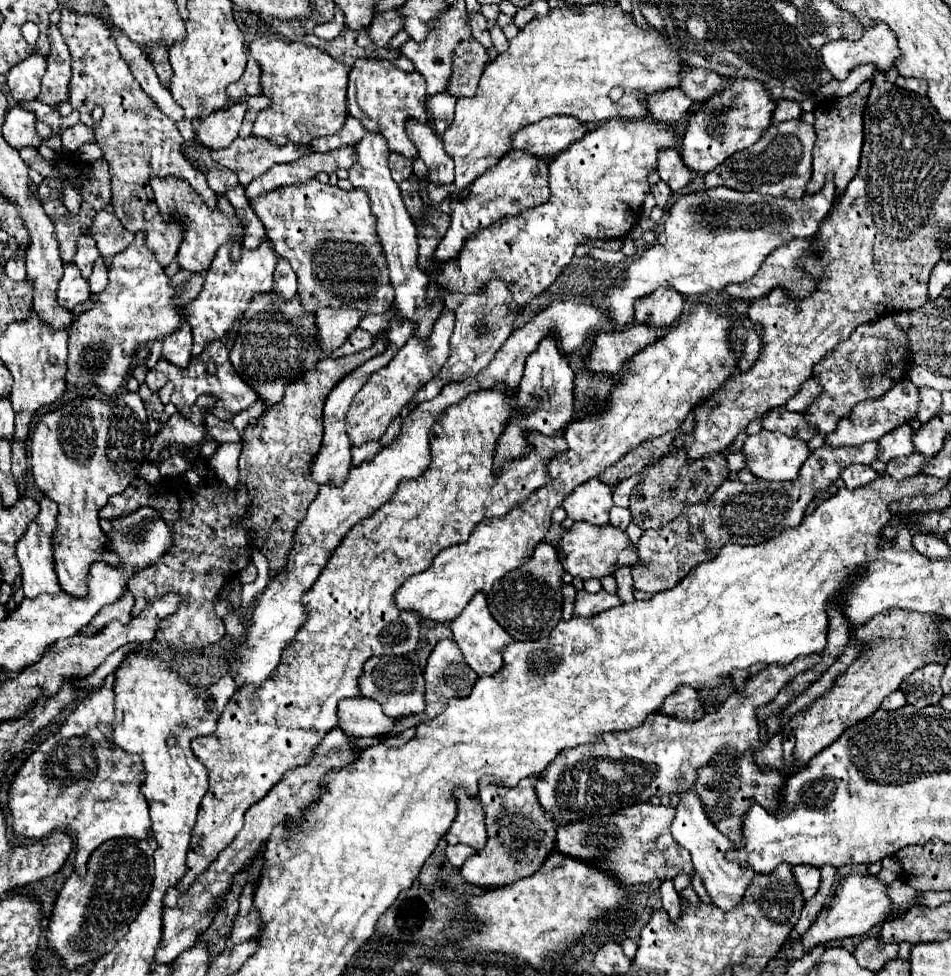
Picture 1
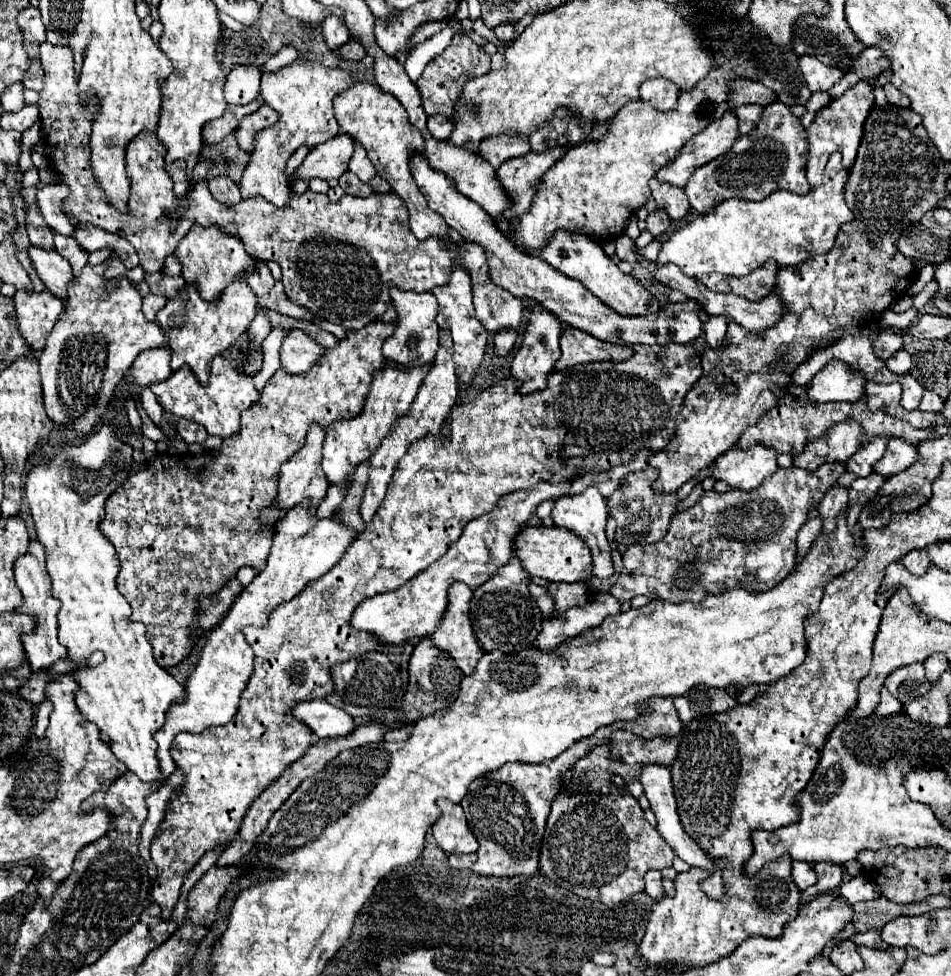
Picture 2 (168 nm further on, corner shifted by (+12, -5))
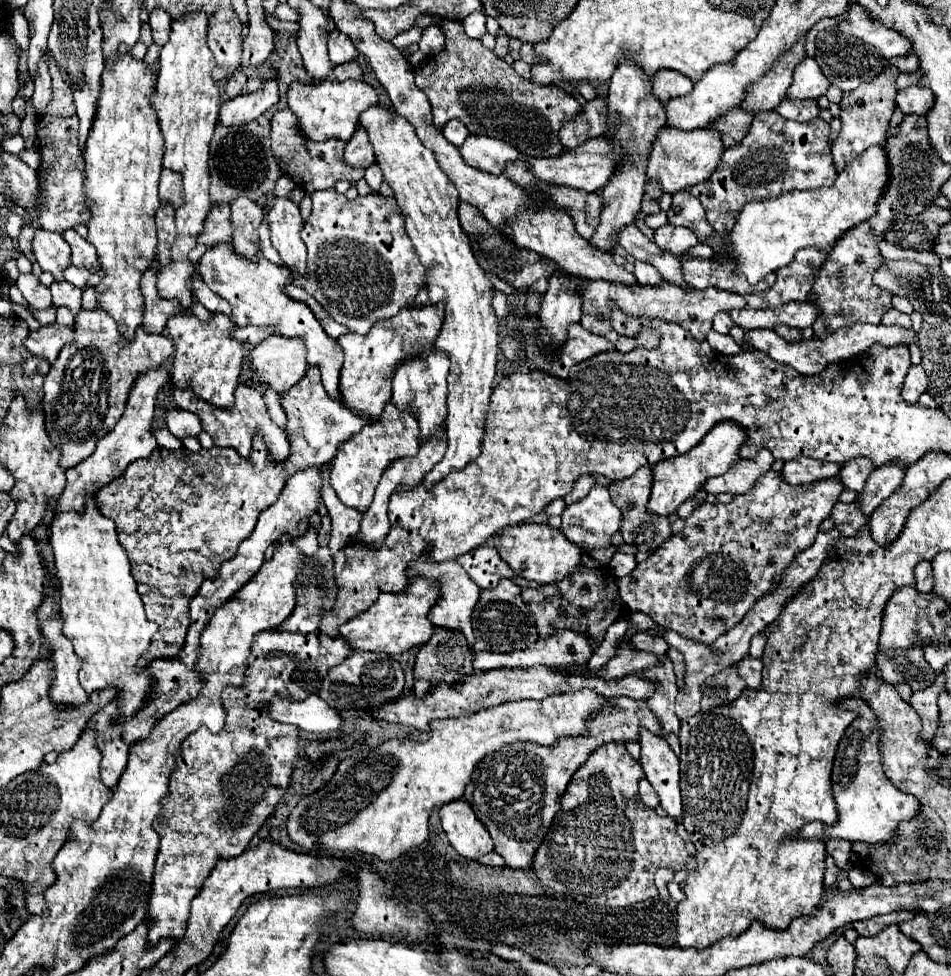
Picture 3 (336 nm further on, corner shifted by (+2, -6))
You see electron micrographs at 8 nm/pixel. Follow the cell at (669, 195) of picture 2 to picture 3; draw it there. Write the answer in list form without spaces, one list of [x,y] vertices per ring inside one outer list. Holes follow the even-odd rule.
[[[687,190],[673,194],[671,206],[667,210],[667,218],[673,226],[689,228],[699,238],[699,242],[705,242],[707,238],[713,236],[713,228],[705,218],[705,210],[701,202]]]

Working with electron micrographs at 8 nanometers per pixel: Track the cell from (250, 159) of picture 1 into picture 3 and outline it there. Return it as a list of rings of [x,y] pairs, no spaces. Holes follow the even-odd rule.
[[[163,168],[161,170],[161,182],[159,182],[159,198],[163,202],[171,202],[175,208],[183,206],[183,182],[179,178],[179,174],[175,174],[173,170]]]

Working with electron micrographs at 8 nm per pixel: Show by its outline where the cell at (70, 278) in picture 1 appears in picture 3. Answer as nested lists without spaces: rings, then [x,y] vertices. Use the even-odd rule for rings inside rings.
[[[39,230],[33,238],[33,254],[39,266],[53,274],[57,282],[65,280],[63,270],[71,266],[71,250],[61,234]]]

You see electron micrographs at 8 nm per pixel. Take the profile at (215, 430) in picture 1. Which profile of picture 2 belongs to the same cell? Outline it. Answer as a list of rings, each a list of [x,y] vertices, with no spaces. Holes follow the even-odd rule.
[[[179,419],[175,423],[175,431],[179,431],[179,435],[187,443],[203,443],[207,439],[205,427],[201,423],[195,423],[195,421],[189,421],[189,419]]]

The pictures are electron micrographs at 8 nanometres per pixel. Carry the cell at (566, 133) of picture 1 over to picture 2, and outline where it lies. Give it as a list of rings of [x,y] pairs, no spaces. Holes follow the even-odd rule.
[[[497,135],[497,137],[487,137],[481,141],[477,153],[493,165],[493,169],[499,169],[499,165],[507,159],[521,157],[529,153],[529,143],[521,135]]]

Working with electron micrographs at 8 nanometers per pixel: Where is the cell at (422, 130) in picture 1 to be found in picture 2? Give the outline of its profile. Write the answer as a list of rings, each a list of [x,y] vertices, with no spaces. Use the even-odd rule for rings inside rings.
[[[421,155],[411,157],[411,173],[413,179],[427,199],[429,209],[437,211],[449,227],[459,231],[459,235],[465,241],[473,241],[483,247],[487,255],[489,265],[489,277],[495,285],[507,289],[515,297],[531,297],[539,303],[543,303],[551,313],[555,313],[561,321],[565,321],[571,327],[577,327],[601,341],[609,341],[613,345],[667,345],[671,343],[689,343],[699,337],[701,333],[701,319],[699,311],[703,309],[697,301],[683,301],[683,303],[667,303],[657,313],[649,313],[643,317],[625,317],[609,309],[601,299],[597,299],[581,281],[565,277],[561,271],[549,267],[539,257],[529,257],[523,251],[519,251],[505,235],[499,233],[499,229],[493,225],[493,219],[473,201],[467,197],[461,197],[453,185],[449,185],[449,179],[443,173],[431,171],[429,163]]]

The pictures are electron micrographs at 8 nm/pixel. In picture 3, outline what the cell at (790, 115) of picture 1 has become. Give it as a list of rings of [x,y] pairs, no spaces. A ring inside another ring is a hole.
[[[735,108],[735,110],[729,110],[723,118],[719,118],[719,122],[711,124],[711,128],[721,132],[723,142],[729,148],[729,146],[735,146],[735,142],[741,142],[747,136],[747,130],[751,128],[753,116],[755,114],[745,112],[743,108]]]

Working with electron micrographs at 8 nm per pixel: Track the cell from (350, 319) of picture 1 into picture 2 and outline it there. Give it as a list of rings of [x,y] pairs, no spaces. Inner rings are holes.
[[[291,329],[281,343],[281,369],[291,375],[305,373],[313,363],[317,363],[321,351],[323,347],[307,337],[301,329]]]

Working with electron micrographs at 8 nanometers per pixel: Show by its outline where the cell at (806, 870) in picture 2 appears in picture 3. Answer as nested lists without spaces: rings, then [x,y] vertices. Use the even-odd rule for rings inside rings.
[[[827,856],[825,858],[825,864],[827,864],[827,868],[825,868],[825,888],[829,890],[831,886],[835,886],[835,882],[837,882],[837,878],[839,878],[839,868],[835,866],[835,862],[833,862],[833,858],[831,856]]]

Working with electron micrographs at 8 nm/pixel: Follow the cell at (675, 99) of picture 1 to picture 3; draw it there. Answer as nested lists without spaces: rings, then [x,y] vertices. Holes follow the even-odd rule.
[[[661,70],[653,76],[653,94],[663,104],[671,98],[679,98],[683,94],[689,94],[691,86],[693,86],[693,82],[689,78],[685,78],[683,74],[671,72],[671,70]]]

